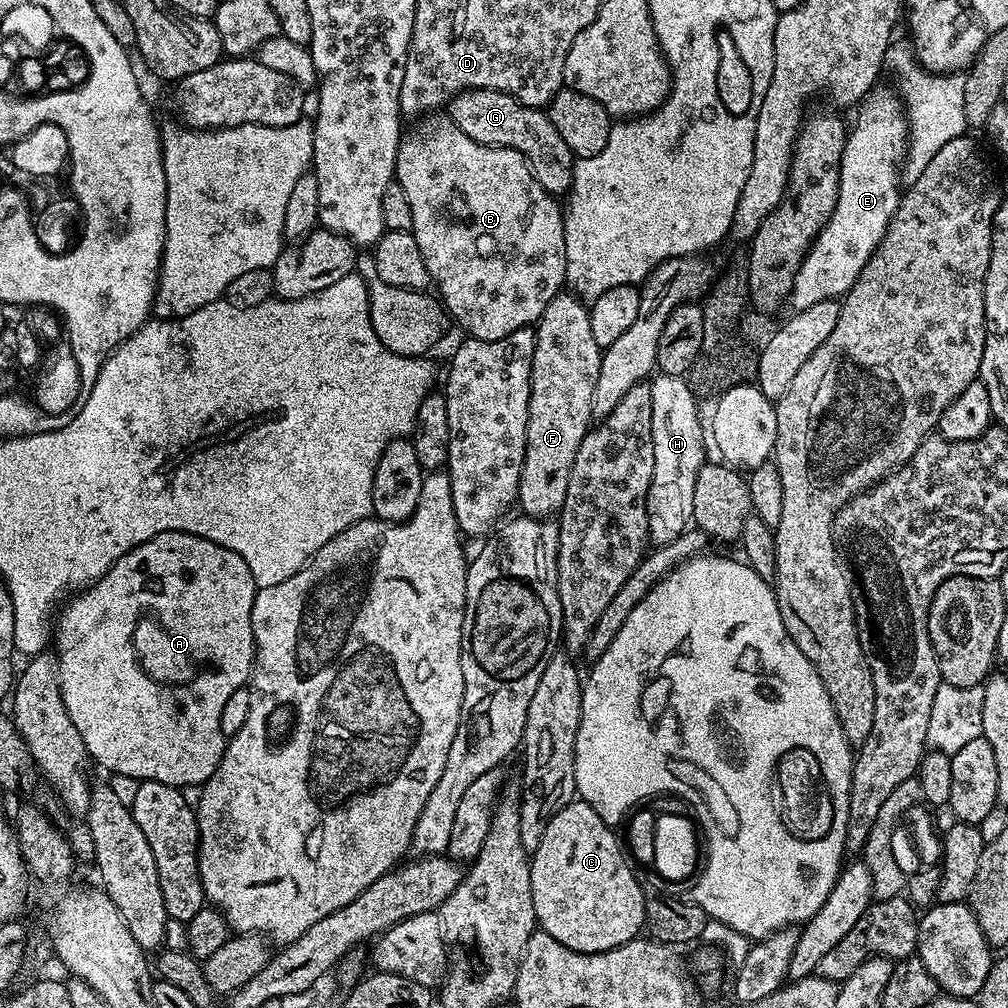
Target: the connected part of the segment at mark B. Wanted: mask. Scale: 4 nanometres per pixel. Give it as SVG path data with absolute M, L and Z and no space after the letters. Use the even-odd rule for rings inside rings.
M428 114L419 121L420 124L412 133L405 135L400 142L396 155L395 183L402 186L406 198L410 201L410 211L414 214L412 233L414 242L418 242L418 250L422 250L422 262L426 262L428 279L438 293L438 299L447 309L447 314L465 328L467 335L473 340L497 340L506 338L514 330L532 326L539 321L540 315L550 306L552 299L565 287L566 281L566 238L564 237L564 213L557 197L552 196L534 178L532 167L524 160L518 150L486 146L482 142L474 142L474 138L466 138L462 130L452 119L444 114Z

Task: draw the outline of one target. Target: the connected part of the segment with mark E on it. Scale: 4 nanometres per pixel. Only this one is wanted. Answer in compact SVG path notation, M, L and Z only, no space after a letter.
M873 90L864 97L859 105L860 113L856 116L856 125L848 128L848 141L842 150L840 163L840 185L838 186L838 202L834 206L834 214L830 214L830 222L816 236L816 241L804 255L802 266L794 278L790 304L799 310L809 308L823 300L834 300L848 295L854 282L862 274L866 262L874 254L874 250L882 242L890 222L900 205L902 195L901 165L908 149L909 129L905 116L905 107L897 93Z

